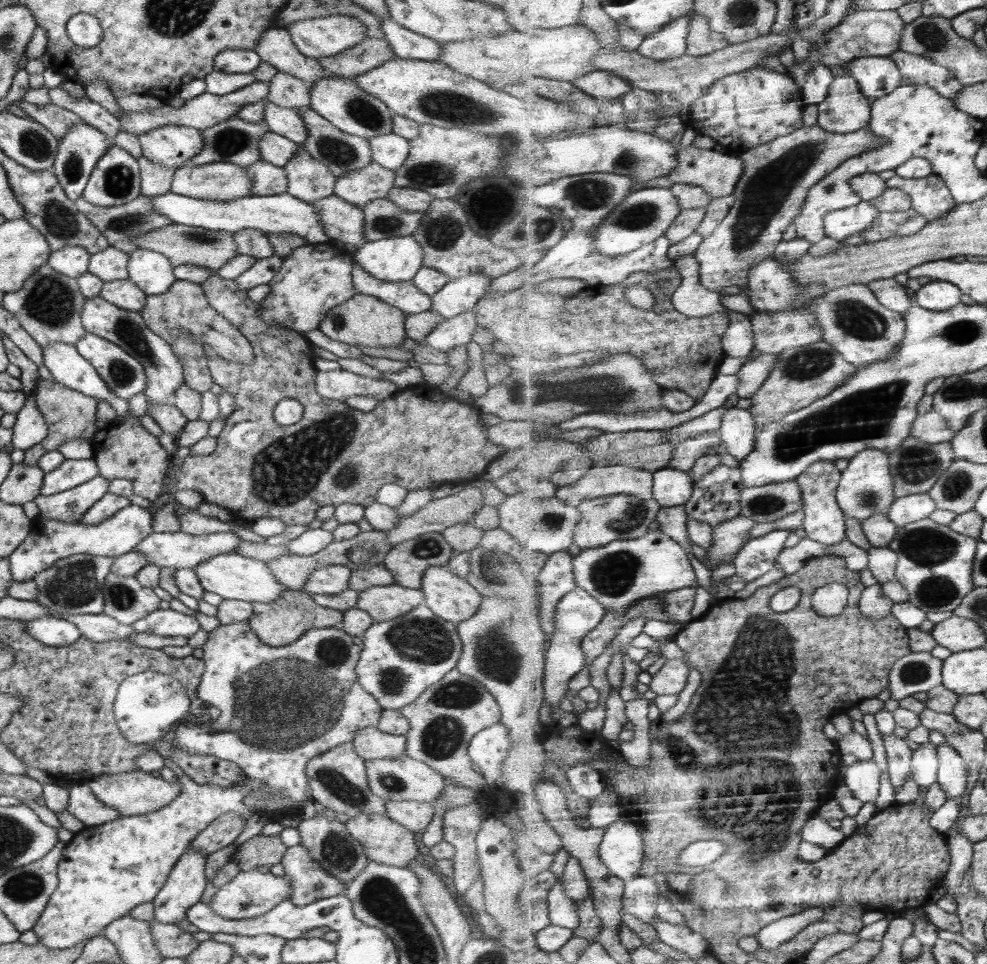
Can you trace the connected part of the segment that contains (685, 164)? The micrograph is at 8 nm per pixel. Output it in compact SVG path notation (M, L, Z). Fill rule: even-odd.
M694 144L681 150L681 160L678 169L674 169L674 173L670 173L670 180L676 184L694 184L706 187L712 193L713 199L735 194L738 183L746 172L745 159L742 155L732 154L730 150L720 153L714 151L714 149L698 148Z

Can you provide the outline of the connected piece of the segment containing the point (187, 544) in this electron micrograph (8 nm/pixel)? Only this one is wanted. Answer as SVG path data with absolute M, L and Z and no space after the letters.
M232 531L216 532L203 535L192 535L186 532L154 532L148 534L136 545L136 552L140 552L148 563L155 564L160 567L170 568L189 568L194 570L196 565L208 561L210 557L220 553L238 552L238 543L240 538Z

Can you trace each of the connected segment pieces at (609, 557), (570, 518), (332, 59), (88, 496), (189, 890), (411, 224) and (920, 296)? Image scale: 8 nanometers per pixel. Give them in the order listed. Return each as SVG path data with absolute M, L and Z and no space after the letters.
M657 526L652 527L652 530L642 538L630 540L622 539L612 542L612 544L608 546L583 549L582 554L575 557L574 573L576 573L578 586L584 587L584 589L589 590L594 597L599 598L608 608L609 612L619 613L627 612L644 597L669 593L670 591L688 588L688 586L694 586L694 588L696 588L698 582L696 570L694 570L694 566L692 566L692 560L690 560L686 548Z
M507 496L502 503L497 506L500 516L500 528L505 530L518 542L523 549L533 551L536 549L548 557L554 553L561 553L562 550L570 550L575 543L577 526L583 519L579 507L558 498L548 498L548 500L528 500L520 504L514 502L516 496Z
M366 36L362 42L341 53L317 58L318 64L338 77L354 79L394 58L392 46L384 38Z
M102 475L74 488L50 495L38 495L34 502L42 518L65 522L82 522L82 516L96 501L108 493L108 482Z
M189 849L182 854L167 882L155 896L154 919L164 924L176 925L186 918L186 912L201 902L209 885L205 876L205 859L208 854L194 853Z
M388 198L368 201L364 208L364 240L372 242L382 238L413 235L422 223L420 212L400 210Z
M932 280L916 293L916 303L928 310L947 311L962 304L961 286L950 281Z

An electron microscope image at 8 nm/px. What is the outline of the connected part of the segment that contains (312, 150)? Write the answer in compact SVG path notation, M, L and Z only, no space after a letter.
M310 106L296 107L295 110L298 112L297 114L300 116L300 119L305 123L306 130L308 130L308 137L306 137L306 141L303 144L304 149L316 160L326 165L336 178L344 173L362 169L373 161L370 144L364 137L342 132L329 121L326 121L320 114L317 114Z

